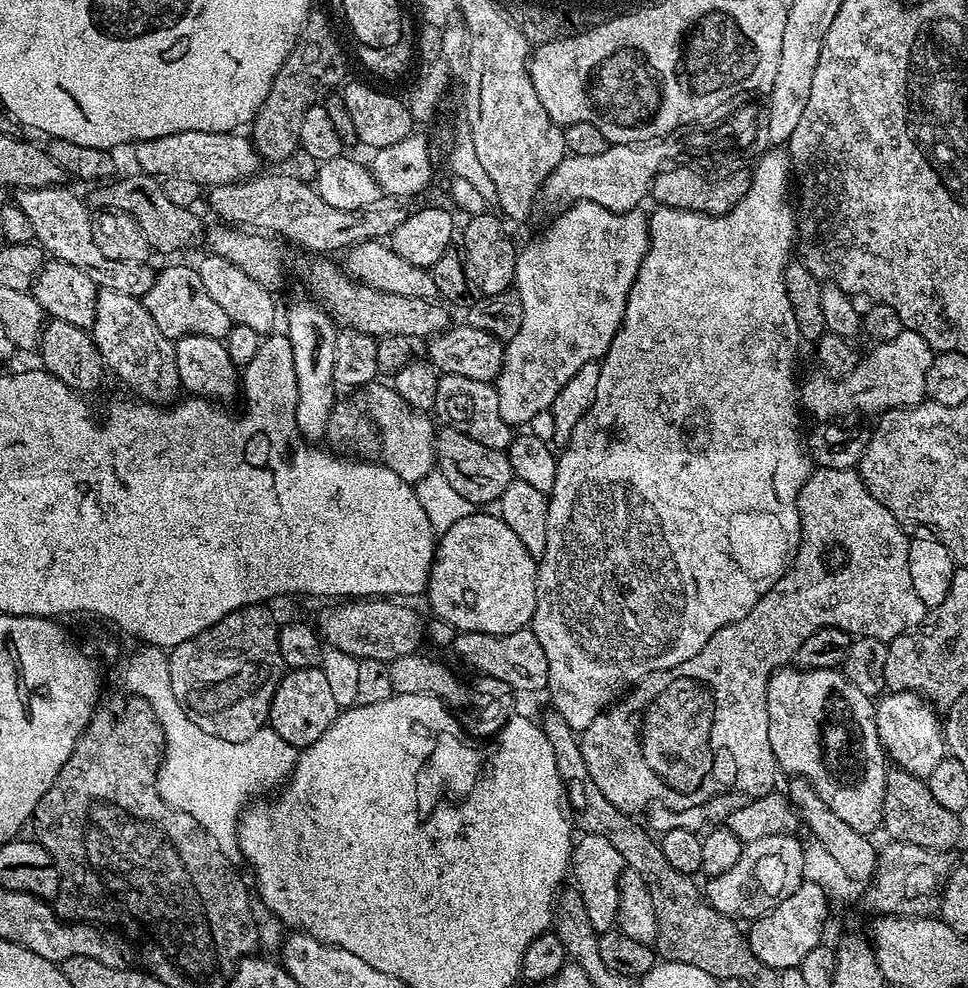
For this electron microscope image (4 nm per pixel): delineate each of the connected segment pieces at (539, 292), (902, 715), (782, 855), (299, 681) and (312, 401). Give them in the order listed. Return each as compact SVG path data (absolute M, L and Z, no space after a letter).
M577 200L569 203L565 208L568 209L558 213L545 226L541 236L534 237L525 248L521 247L516 253L514 290L518 294L518 298L522 298L522 326L518 326L518 334L514 334L514 338L504 344L504 361L500 367L500 373L496 375L494 381L498 394L498 410L502 414L502 418L506 418L506 422L513 426L531 425L533 418L551 409L554 398L558 398L558 390L562 390L562 386L566 386L566 382L570 382L570 378L574 378L574 374L578 374L578 370L582 370L582 366L604 359L606 350L610 350L610 342L614 342L614 334L620 329L626 308L626 298L630 294L630 286L634 286L634 282L638 278L638 266L642 266L642 258L646 258L648 216L643 211L615 212L589 200Z
M894 691L881 695L875 705L878 738L887 759L914 776L927 778L934 774L938 762L946 759L946 745L942 720L935 716L933 705L917 692Z
M783 832L744 845L738 862L734 862L726 874L713 876L707 881L708 885L703 885L702 892L708 904L727 916L751 922L778 906L778 902L790 898L790 894L794 894L794 890L798 890L805 879L804 848L796 838Z
M294 668L285 671L280 685L274 690L272 705L268 711L268 724L281 738L297 750L310 747L333 724L338 715L334 693L326 682L321 668Z
M296 300L288 308L286 343L294 358L294 378L298 382L296 421L301 436L309 442L324 440L324 431L338 399L334 382L334 338L338 325L315 300Z

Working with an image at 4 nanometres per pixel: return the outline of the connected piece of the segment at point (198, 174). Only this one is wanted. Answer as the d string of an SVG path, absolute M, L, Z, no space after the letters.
M186 130L178 134L166 134L162 138L142 140L134 148L136 164L140 167L137 169L145 176L190 178L202 186L251 180L261 171L262 156L247 135L240 135L244 134Z

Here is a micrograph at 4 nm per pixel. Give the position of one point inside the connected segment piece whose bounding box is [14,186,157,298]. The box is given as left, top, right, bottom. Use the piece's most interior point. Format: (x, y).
(61, 221)

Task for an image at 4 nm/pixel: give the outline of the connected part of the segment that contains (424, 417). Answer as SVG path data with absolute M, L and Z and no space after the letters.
M373 382L363 389L362 395L362 407L380 435L379 459L387 468L394 470L394 474L398 474L405 485L414 486L436 468L438 428L432 425L433 417L427 411L411 408L402 394L398 394L388 382Z

